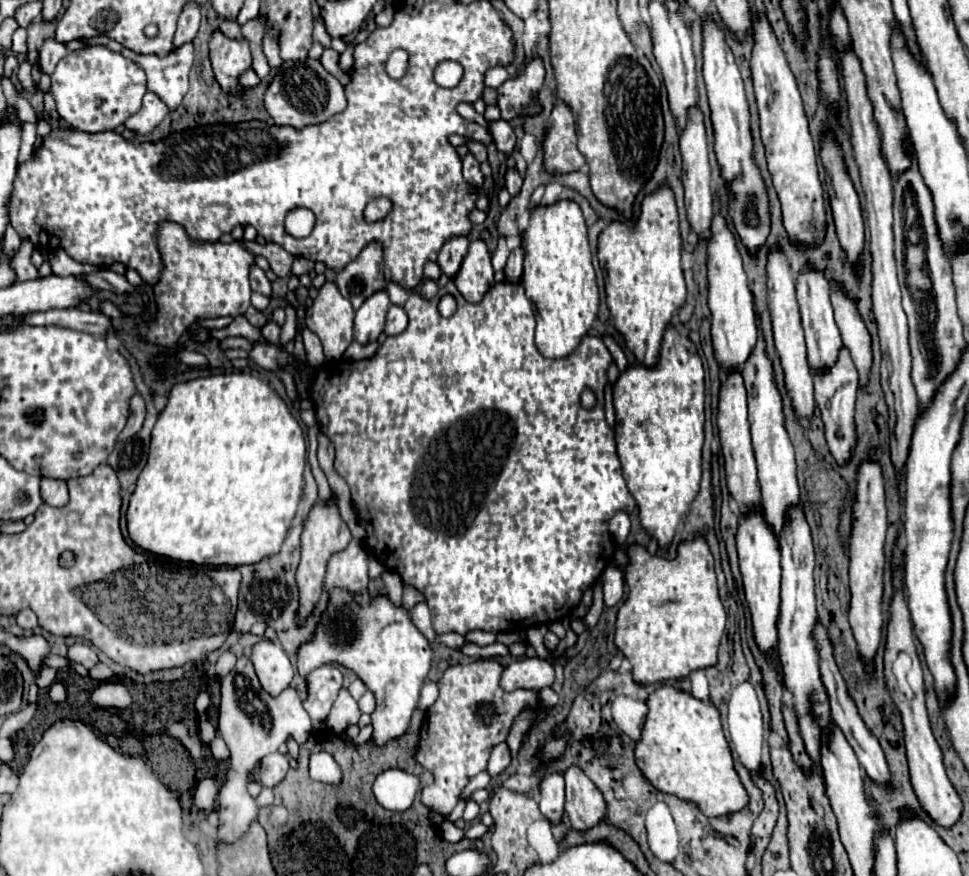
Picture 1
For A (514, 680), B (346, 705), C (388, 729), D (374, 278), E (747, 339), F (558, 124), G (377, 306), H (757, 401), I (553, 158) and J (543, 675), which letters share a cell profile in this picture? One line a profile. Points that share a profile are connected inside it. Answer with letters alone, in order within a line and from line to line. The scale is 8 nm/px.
A J
B
C
D
E
F I
G
H

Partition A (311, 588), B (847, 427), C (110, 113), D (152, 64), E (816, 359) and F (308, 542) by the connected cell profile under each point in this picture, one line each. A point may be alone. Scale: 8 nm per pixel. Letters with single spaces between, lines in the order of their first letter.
A F
B
C
D
E

